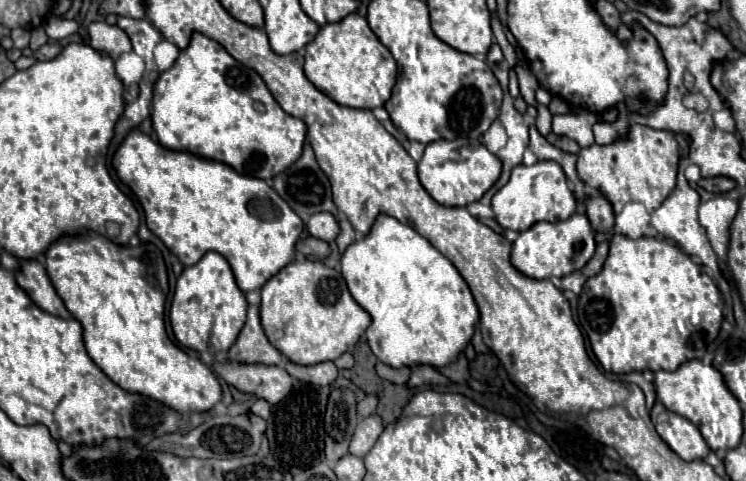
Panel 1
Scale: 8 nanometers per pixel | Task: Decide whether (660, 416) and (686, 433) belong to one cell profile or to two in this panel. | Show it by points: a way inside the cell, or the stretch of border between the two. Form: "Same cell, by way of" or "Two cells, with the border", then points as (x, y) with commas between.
Same cell, by way of (675, 422)

